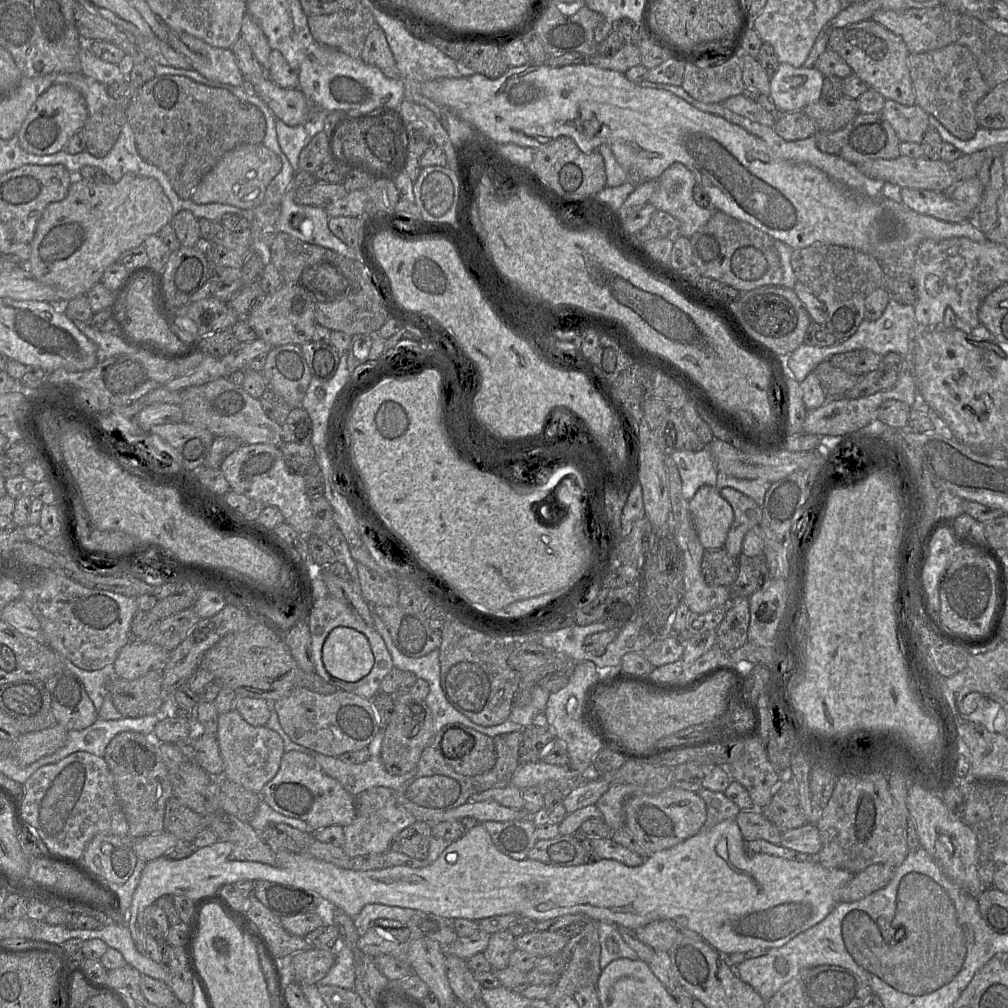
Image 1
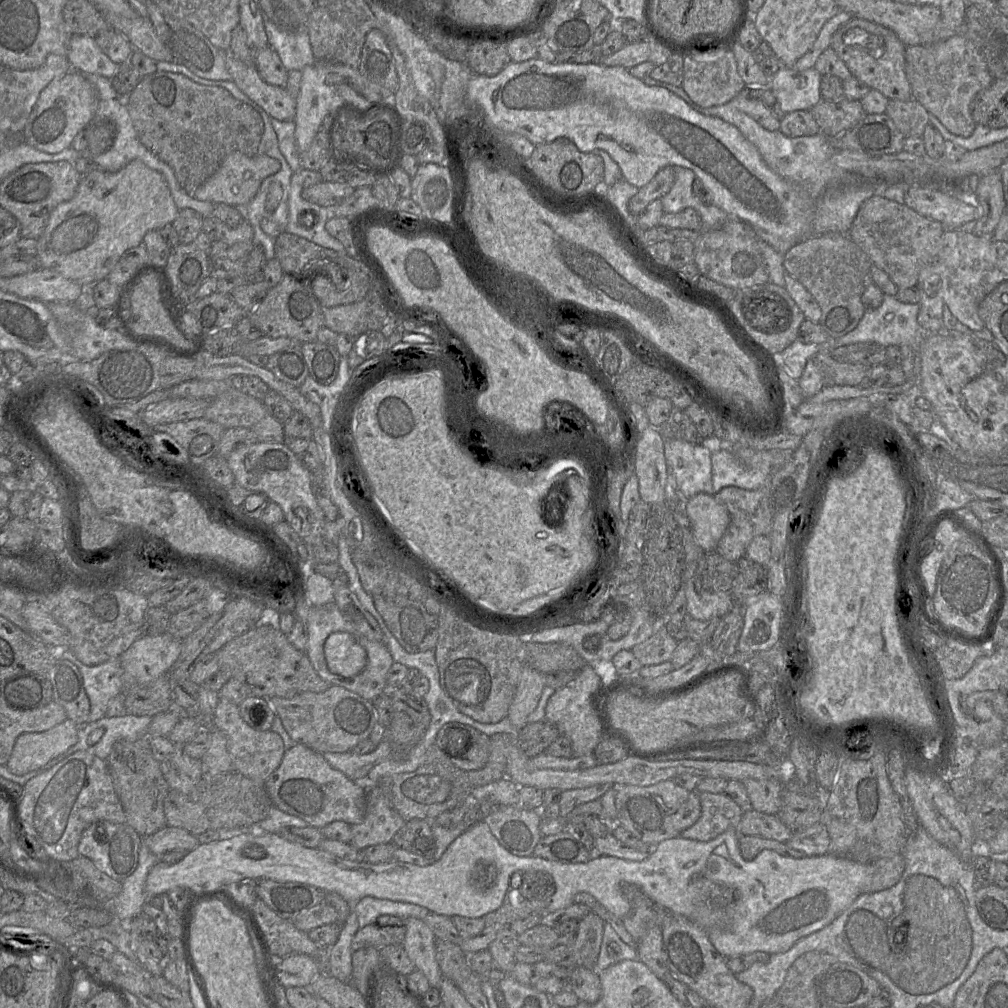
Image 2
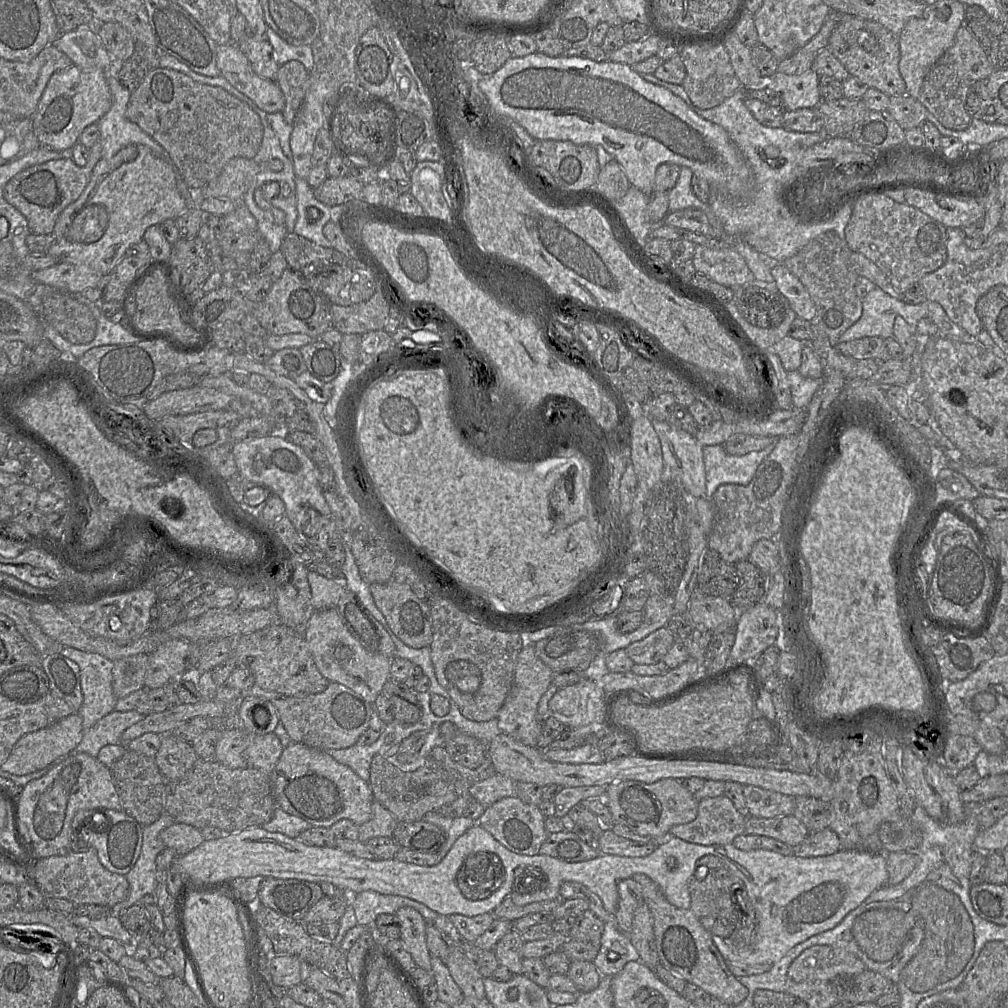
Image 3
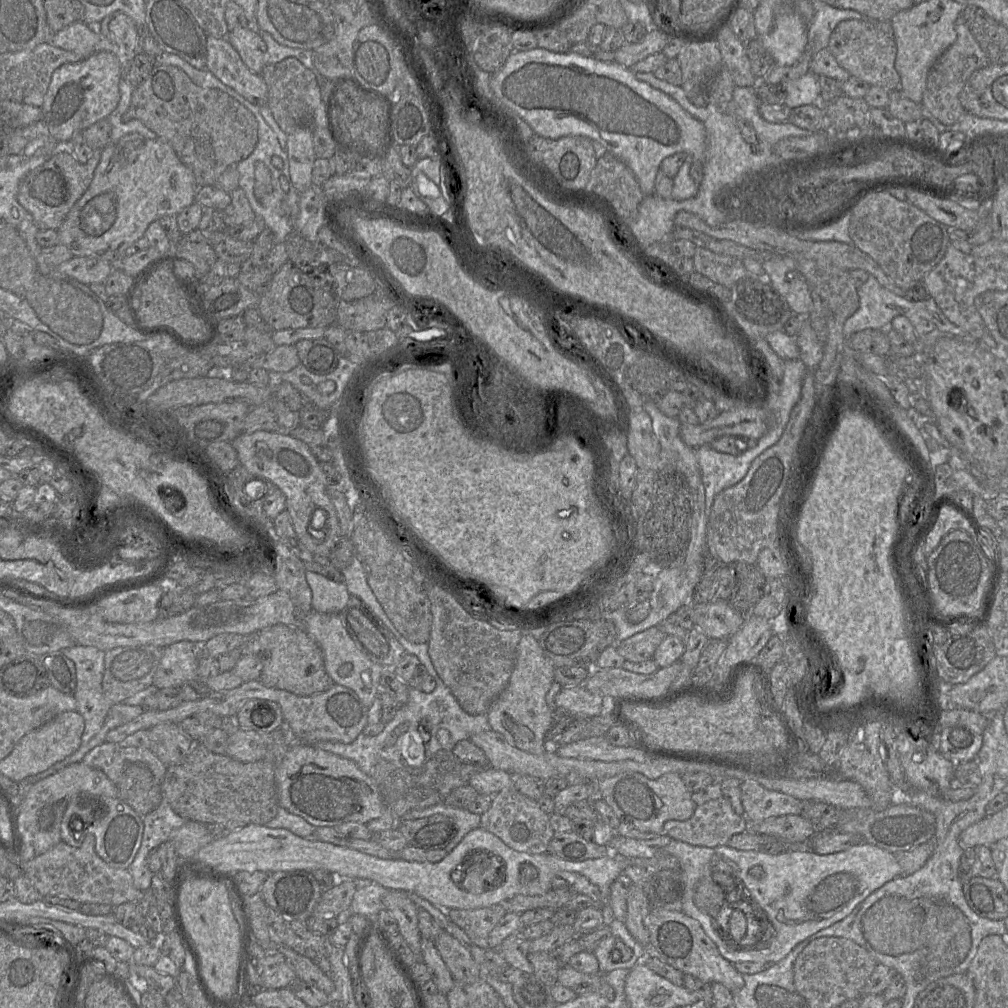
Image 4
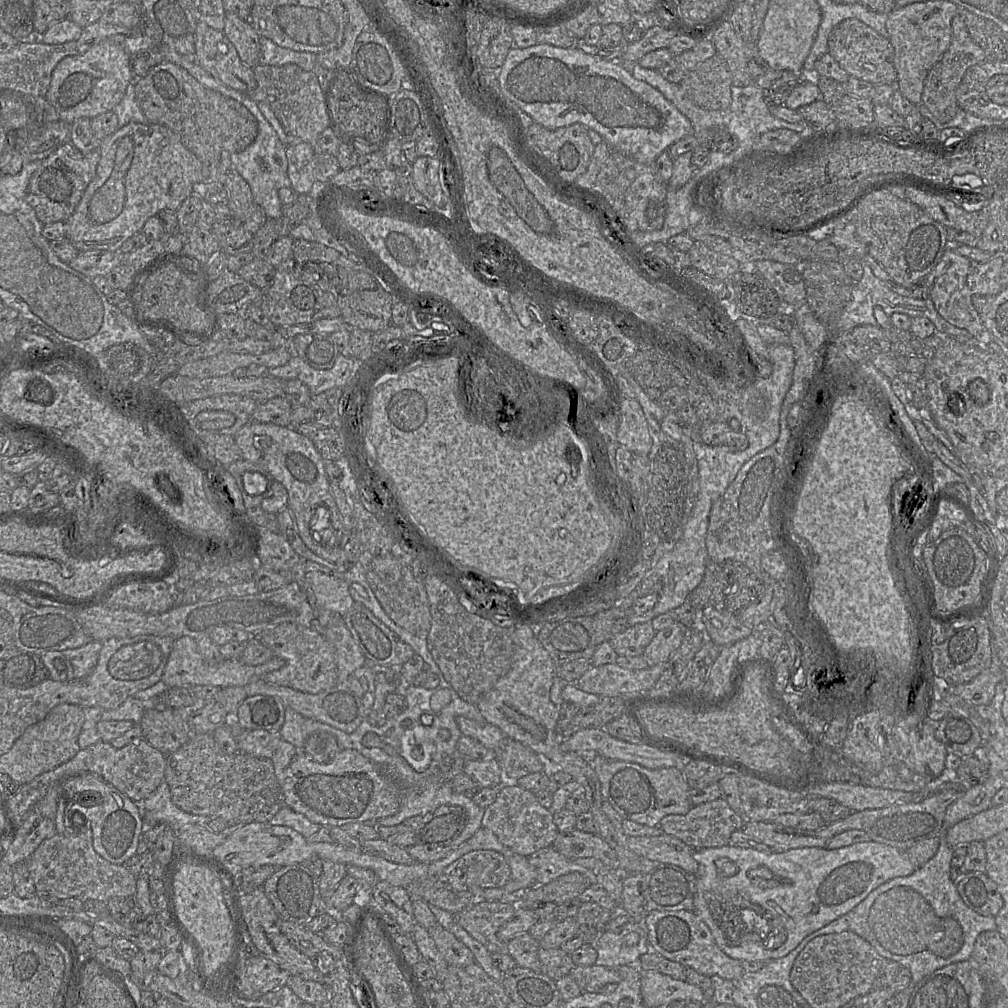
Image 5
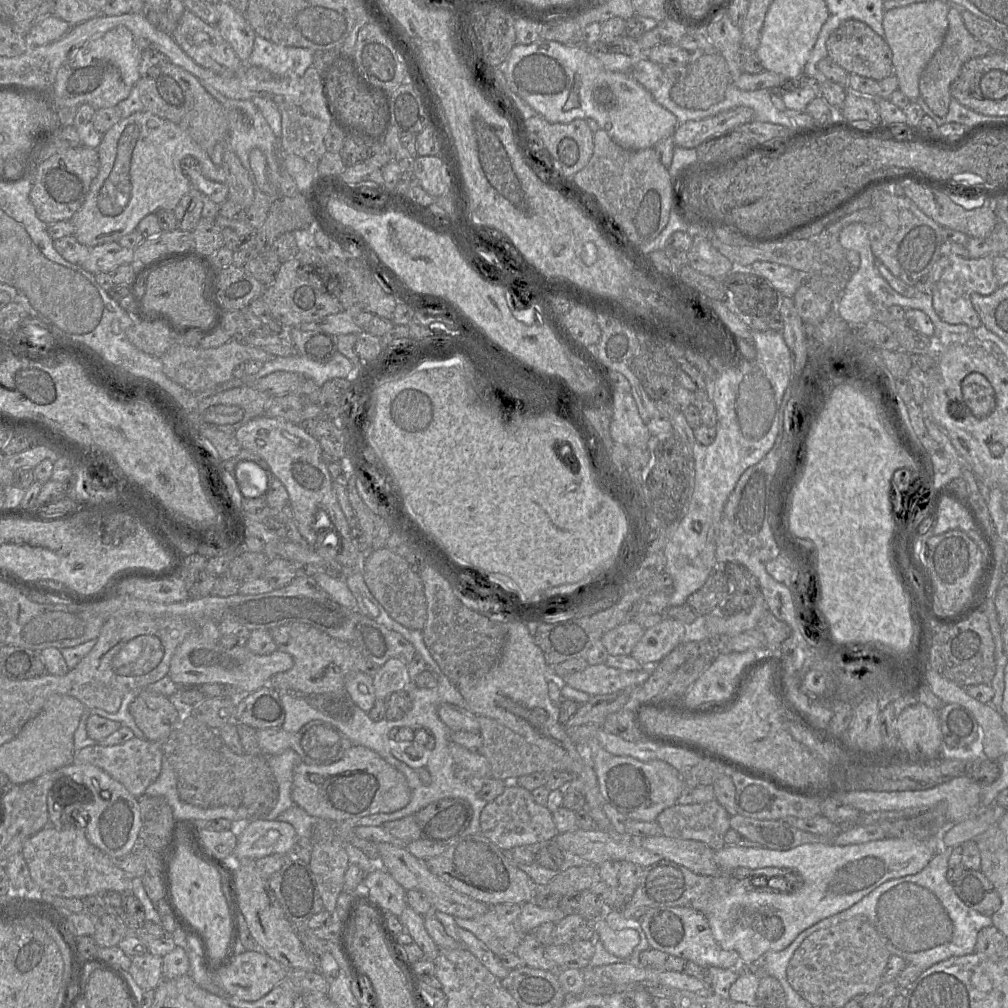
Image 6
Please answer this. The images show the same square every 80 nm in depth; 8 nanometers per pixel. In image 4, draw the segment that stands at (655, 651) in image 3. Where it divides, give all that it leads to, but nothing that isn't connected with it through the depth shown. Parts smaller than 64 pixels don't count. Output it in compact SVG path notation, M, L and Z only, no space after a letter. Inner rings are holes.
M652 626L613 645L616 645L618 653L625 660L643 662L653 658L656 648L665 636L657 626Z

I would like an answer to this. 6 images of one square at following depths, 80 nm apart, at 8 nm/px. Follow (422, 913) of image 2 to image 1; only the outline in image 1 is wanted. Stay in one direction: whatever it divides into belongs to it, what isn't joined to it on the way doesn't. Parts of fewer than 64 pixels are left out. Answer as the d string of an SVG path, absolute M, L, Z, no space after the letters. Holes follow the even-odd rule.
M367 904L362 908L353 921L360 936L367 930L374 928L377 919L392 919L406 924L416 912L417 910L410 908L388 906L383 904Z

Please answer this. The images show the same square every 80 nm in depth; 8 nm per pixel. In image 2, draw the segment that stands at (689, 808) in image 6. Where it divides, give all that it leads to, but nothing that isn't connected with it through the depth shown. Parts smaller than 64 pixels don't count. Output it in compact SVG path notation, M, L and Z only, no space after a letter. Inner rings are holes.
M699 793L701 815L698 821L682 831L681 838L710 841L728 828L736 828L741 820L743 810L725 793Z

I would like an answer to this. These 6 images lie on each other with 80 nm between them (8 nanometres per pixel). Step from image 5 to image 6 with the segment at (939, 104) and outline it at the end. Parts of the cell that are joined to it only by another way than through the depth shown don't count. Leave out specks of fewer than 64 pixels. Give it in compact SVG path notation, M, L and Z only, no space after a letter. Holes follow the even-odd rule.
M950 6L947 18L948 30L943 43L928 62L919 80L920 96L939 117L946 116L949 111L952 98L950 86L958 77L964 63L972 58L986 56L993 52L987 44L977 40L969 33L962 20L960 9Z

